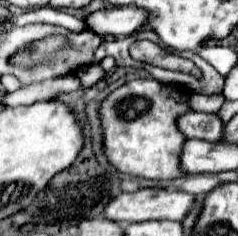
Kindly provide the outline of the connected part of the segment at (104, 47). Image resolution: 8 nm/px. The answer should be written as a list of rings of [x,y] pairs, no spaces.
[[[127,36],[123,40],[113,40],[113,42],[103,42],[97,50],[95,50],[95,58],[103,60],[105,56],[115,56],[117,66],[131,66],[131,68],[143,68],[145,64],[137,62],[131,58],[129,54],[129,44],[133,42],[133,36]]]

